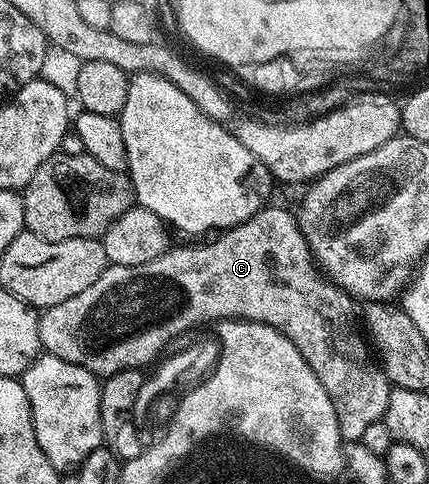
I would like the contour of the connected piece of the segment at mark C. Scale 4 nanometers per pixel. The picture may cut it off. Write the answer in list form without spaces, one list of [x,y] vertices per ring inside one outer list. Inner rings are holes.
[[[269,204],[250,216],[250,220],[223,231],[221,239],[214,244],[200,242],[196,246],[180,246],[177,250],[169,248],[158,260],[141,266],[109,264],[86,292],[78,292],[78,296],[70,296],[70,300],[49,306],[40,314],[40,345],[43,353],[78,364],[106,379],[119,370],[144,370],[153,361],[152,366],[175,338],[182,337],[195,326],[204,326],[207,322],[219,324],[225,320],[261,322],[286,335],[290,344],[302,352],[306,364],[310,364],[314,376],[318,376],[334,404],[341,438],[345,442],[358,442],[366,427],[383,419],[393,387],[362,333],[355,305],[352,295],[320,273],[300,231],[297,215]]]

